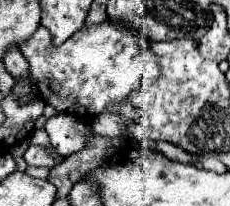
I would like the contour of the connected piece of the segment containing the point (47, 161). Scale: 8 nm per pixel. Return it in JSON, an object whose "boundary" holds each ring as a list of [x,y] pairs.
{"boundary":[[[29,146],[27,152],[23,154],[23,158],[29,166],[47,166],[47,168],[51,168],[53,164],[59,164],[63,160],[63,156],[49,154],[47,150],[41,150],[41,146]]]}

